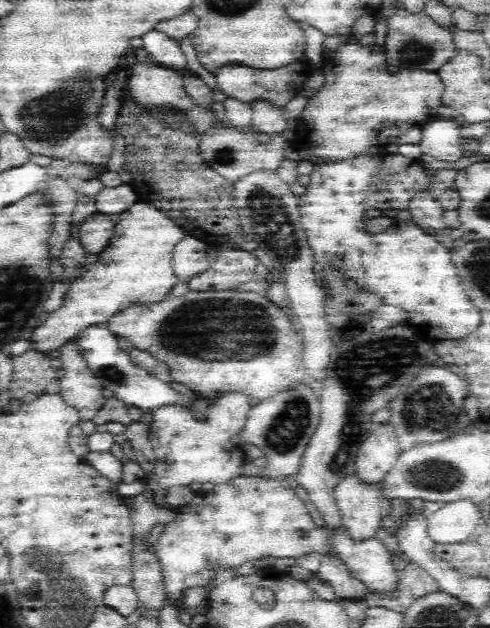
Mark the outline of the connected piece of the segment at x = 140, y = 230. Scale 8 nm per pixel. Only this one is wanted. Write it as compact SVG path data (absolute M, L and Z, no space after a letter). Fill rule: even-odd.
M137 203L117 217L119 217L119 221L115 219L117 227L114 229L115 235L113 235L113 241L109 243L109 247L98 253L97 261L88 266L91 267L89 271L82 272L76 276L75 281L69 283L61 306L50 313L49 318L33 331L31 347L35 347L35 351L38 353L45 356L47 353L59 350L63 345L70 343L71 339L79 335L83 329L89 329L91 325L107 324L115 315L125 312L125 309L129 309L133 305L149 305L149 303L163 301L179 282L171 257L175 245L185 235L182 227L166 213L161 213L153 205L145 205L145 203Z

